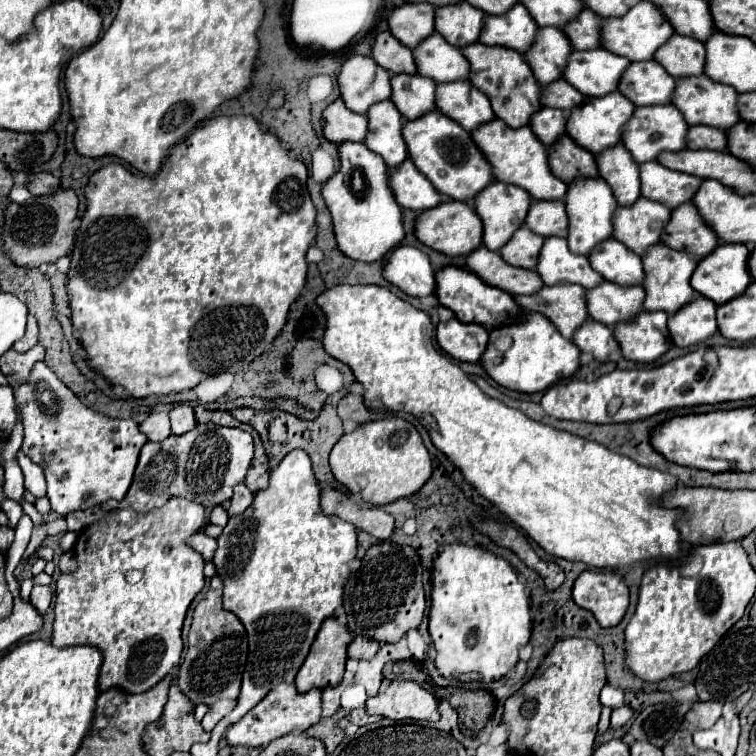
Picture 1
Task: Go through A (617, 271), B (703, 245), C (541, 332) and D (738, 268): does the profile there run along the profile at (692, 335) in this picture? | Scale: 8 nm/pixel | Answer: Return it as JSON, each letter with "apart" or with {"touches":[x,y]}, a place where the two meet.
{"A":"apart","B":"apart","C":"apart","D":{"touches":[708,298]}}

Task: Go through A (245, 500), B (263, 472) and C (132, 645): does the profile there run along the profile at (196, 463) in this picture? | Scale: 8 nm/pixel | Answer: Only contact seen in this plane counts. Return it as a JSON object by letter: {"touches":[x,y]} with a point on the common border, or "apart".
{"A":{"touches":[233,487]},"B":{"touches":[247,469]},"C":{"touches":[161,505]}}

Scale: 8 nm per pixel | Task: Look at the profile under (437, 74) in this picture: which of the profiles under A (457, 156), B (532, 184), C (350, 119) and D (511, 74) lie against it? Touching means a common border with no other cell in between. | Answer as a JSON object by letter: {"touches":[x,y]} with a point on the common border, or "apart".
{"A":"apart","B":"apart","C":"apart","D":{"touches":[468,62]}}

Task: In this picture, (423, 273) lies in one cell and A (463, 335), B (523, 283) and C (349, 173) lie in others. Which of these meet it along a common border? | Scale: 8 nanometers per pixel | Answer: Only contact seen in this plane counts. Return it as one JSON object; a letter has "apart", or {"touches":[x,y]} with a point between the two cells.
{"A":"apart","B":"apart","C":{"touches":[392,249]}}

